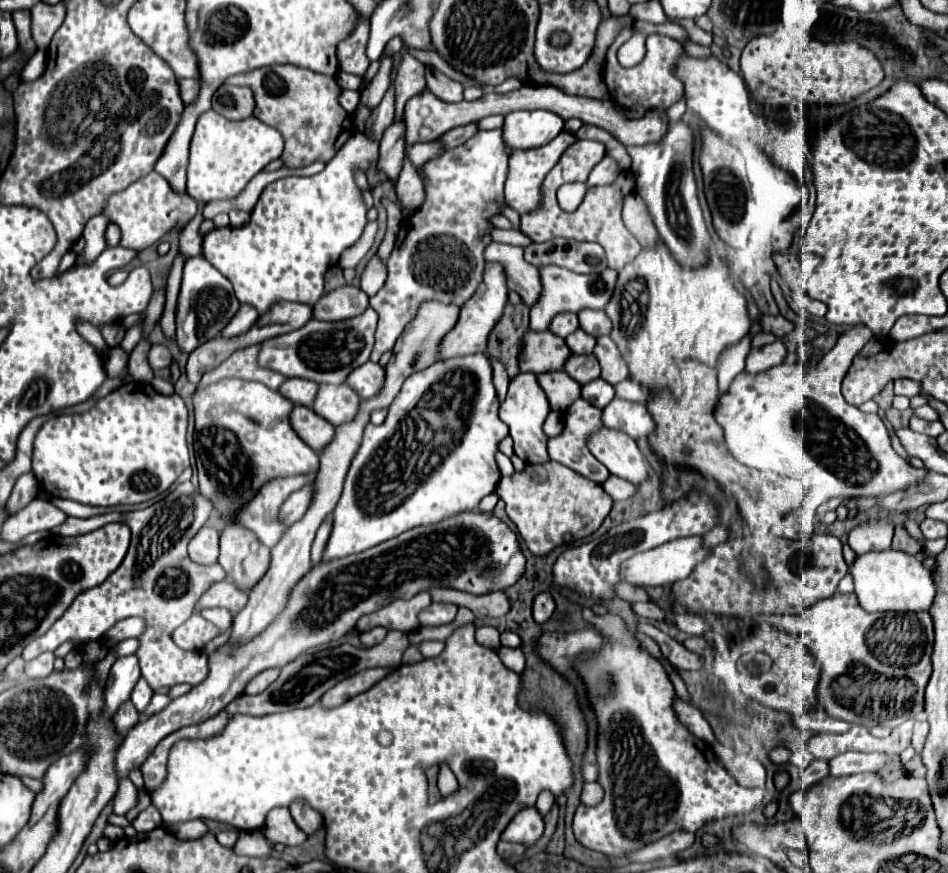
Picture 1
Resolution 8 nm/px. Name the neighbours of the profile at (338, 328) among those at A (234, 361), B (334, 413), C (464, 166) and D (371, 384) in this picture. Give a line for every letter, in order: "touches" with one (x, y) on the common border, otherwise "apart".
A: touches (267, 366)
B: touches (332, 384)
C: touches (375, 330)
D: touches (354, 369)

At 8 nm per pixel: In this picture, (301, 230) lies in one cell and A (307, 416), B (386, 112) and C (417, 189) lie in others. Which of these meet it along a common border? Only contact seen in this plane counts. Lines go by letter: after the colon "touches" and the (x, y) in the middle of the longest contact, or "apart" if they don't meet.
A: apart
B: touches (372, 138)
C: apart

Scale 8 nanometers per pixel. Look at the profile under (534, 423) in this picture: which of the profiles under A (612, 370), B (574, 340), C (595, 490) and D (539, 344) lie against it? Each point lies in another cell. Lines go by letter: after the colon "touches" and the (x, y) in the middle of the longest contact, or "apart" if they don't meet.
A: apart
B: apart
C: touches (538, 463)
D: touches (530, 372)

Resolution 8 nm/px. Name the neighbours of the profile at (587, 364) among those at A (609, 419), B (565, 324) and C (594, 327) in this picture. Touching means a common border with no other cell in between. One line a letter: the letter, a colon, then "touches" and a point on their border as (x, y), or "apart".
A: apart
B: apart
C: apart

